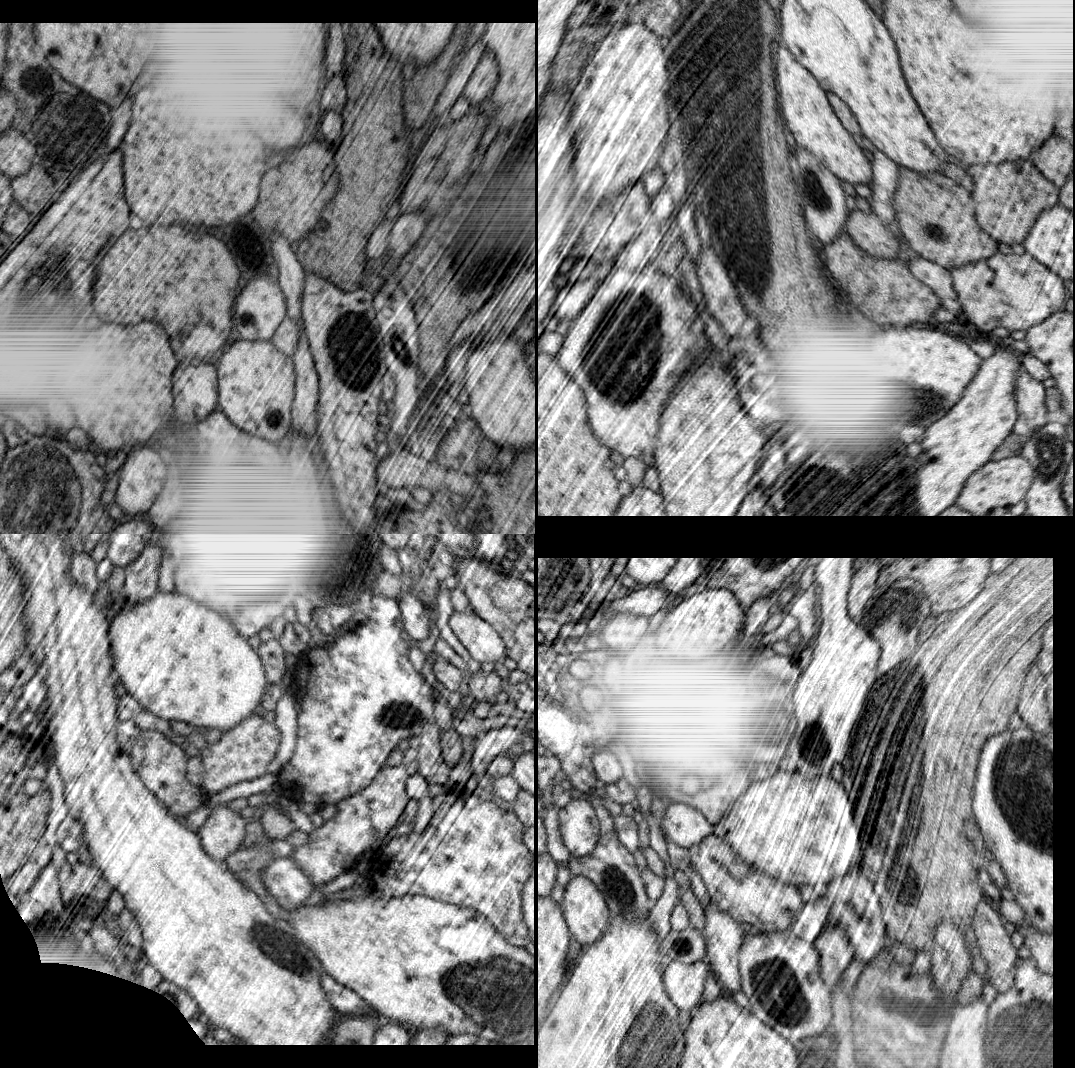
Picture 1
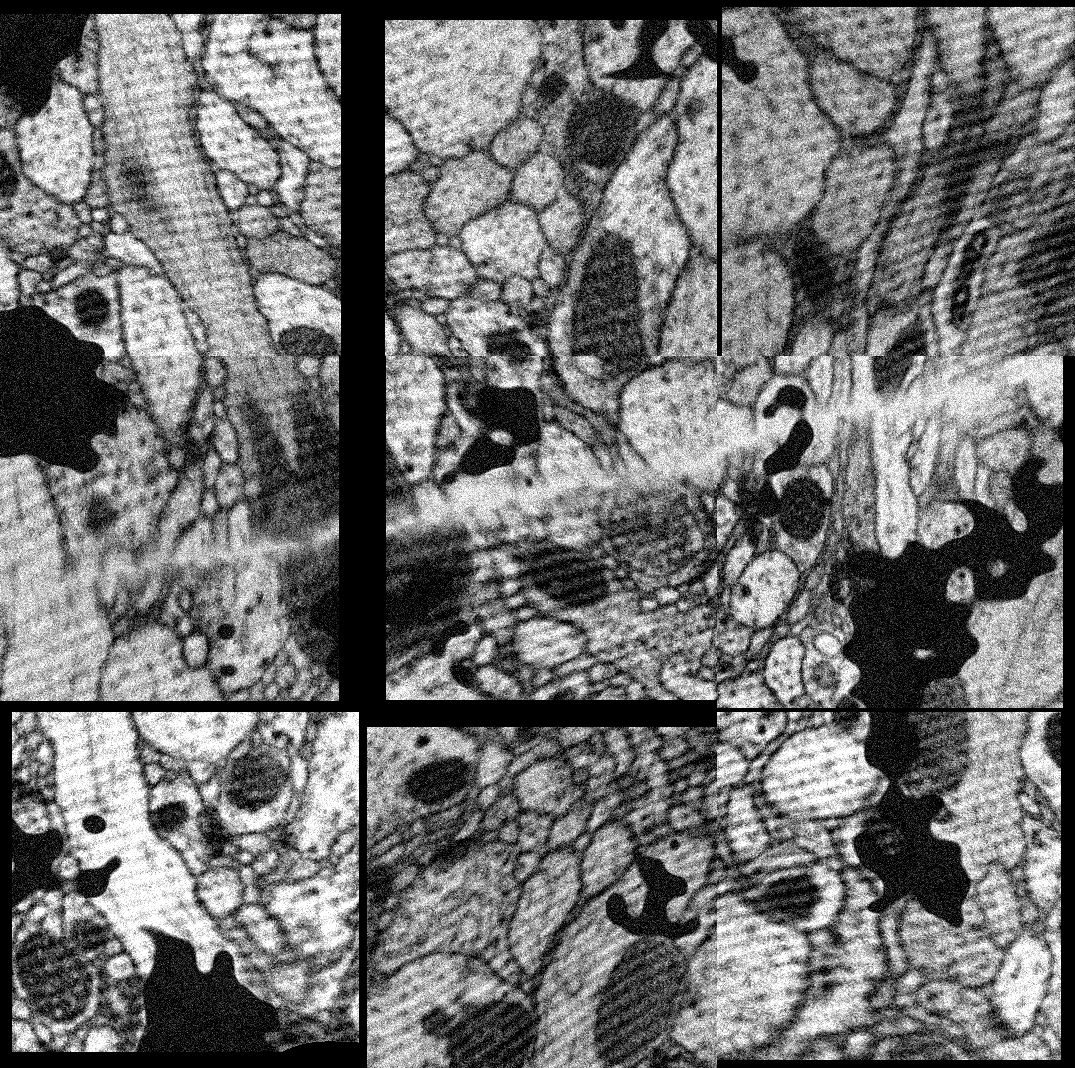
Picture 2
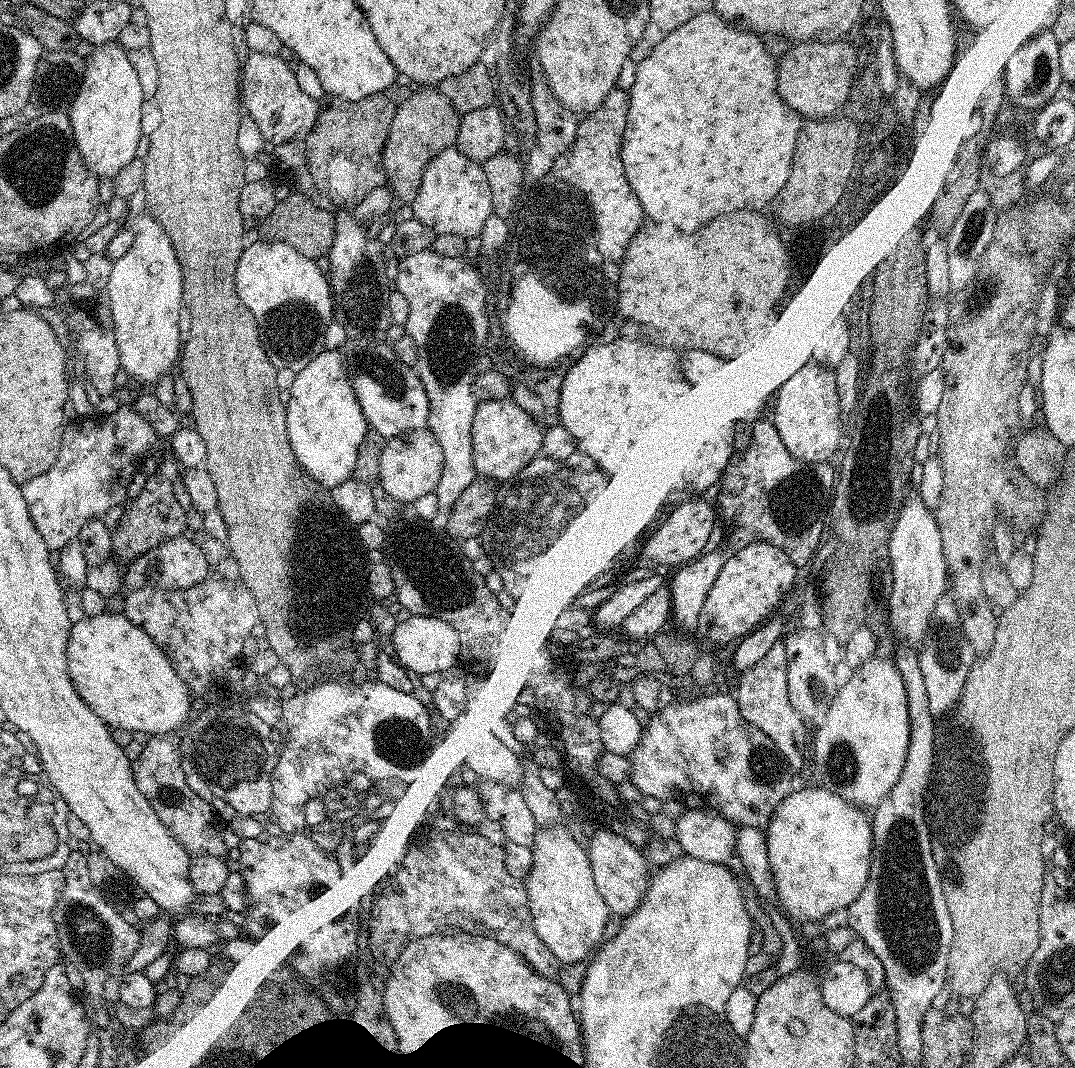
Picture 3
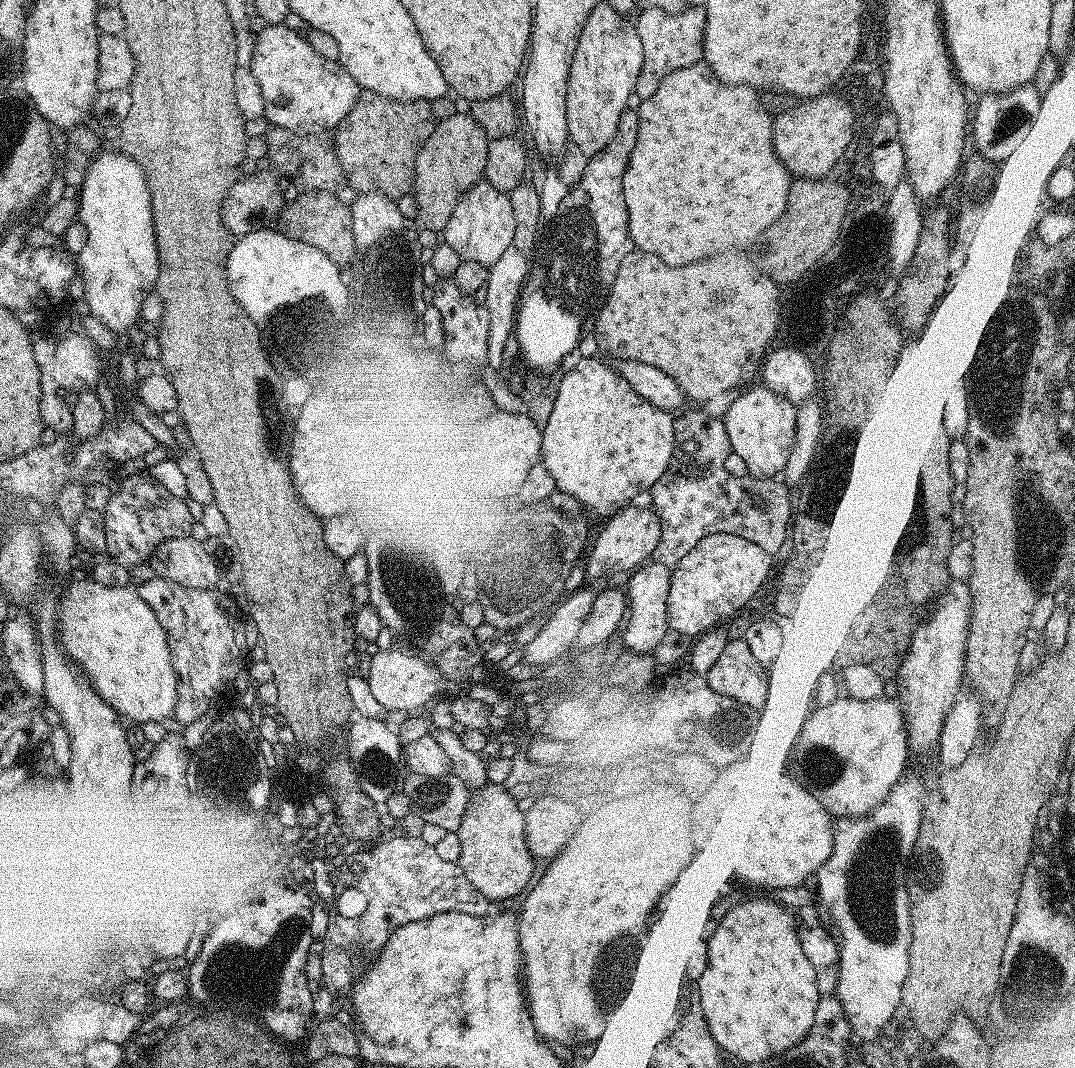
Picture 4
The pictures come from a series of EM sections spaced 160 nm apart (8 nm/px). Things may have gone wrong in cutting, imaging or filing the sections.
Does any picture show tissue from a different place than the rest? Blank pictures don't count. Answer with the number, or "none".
none

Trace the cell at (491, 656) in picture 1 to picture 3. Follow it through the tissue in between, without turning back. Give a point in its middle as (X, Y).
(425, 645)

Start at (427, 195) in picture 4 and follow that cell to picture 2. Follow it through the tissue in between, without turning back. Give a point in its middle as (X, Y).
(473, 185)

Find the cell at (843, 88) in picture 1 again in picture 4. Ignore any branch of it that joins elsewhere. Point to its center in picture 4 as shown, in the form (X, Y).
(355, 0)

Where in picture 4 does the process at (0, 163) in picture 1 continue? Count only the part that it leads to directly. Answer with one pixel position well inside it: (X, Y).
(506, 162)

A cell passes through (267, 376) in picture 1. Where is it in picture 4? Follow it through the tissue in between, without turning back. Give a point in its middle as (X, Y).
(762, 424)

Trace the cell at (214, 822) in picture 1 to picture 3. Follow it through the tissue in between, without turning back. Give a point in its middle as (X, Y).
(209, 873)

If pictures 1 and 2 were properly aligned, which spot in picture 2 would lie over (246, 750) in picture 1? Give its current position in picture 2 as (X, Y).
(259, 798)

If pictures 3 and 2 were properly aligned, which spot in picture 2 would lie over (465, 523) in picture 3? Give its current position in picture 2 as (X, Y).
(584, 529)

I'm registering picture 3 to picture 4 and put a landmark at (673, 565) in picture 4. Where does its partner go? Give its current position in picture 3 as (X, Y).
(714, 574)

